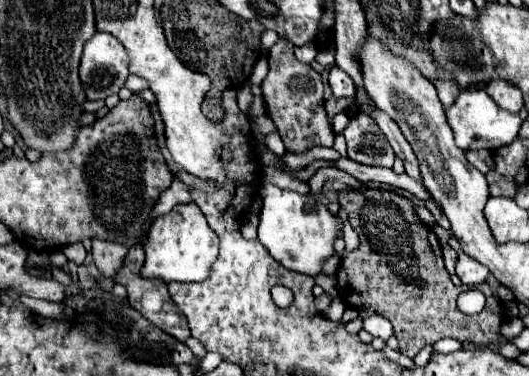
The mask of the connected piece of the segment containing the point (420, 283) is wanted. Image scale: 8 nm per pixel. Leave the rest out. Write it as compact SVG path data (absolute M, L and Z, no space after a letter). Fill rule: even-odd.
M347 189L347 191L339 191L337 199L339 205L347 211L349 223L353 229L357 229L361 239L359 247L355 251L349 251L341 259L341 267L337 269L337 289L343 293L339 297L345 305L353 309L375 307L379 315L387 317L395 329L395 337L399 339L401 353L407 357L415 357L425 345L433 345L443 337L451 337L461 343L469 341L477 347L497 345L501 341L501 325L505 319L509 319L505 305L491 293L489 285L481 285L481 291L487 297L485 309L477 315L465 315L457 309L455 299L463 291L463 287L453 285L441 257L437 235L425 223L421 223L413 201L385 189L363 189L363 191Z

